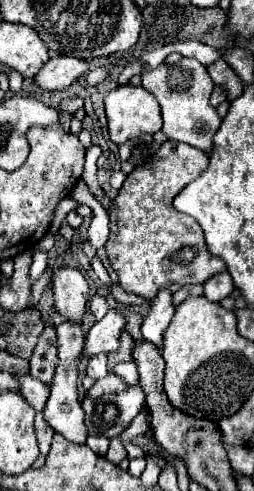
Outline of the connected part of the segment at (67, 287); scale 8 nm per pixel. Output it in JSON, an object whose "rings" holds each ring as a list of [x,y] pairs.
{"rings":[[[59,268],[53,272],[53,310],[65,320],[81,322],[89,300],[89,284],[79,270]]]}

